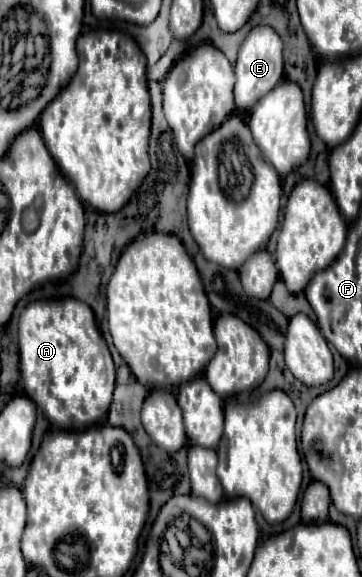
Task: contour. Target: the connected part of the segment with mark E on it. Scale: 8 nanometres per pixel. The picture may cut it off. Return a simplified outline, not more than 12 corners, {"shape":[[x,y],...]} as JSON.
{"shape":[[255,26],[235,62],[235,106],[247,112],[283,80],[283,40]]}

